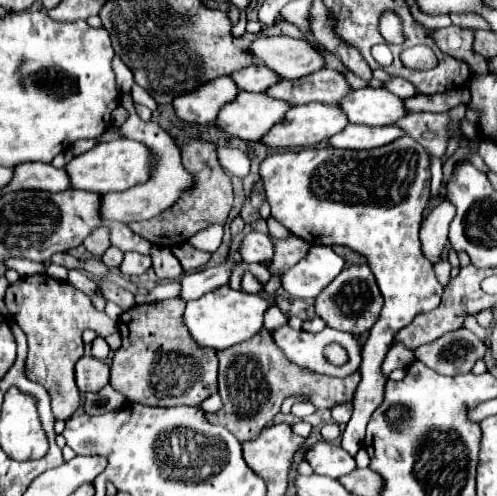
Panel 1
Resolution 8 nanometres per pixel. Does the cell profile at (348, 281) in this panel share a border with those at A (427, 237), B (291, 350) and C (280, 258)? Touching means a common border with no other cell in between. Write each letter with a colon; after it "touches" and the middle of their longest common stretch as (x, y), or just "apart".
A: apart
B: touches (342, 330)
C: apart

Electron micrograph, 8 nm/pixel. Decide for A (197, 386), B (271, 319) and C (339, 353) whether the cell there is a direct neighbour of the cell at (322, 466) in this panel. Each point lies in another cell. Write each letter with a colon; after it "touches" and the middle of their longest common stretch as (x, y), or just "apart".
A: apart
B: apart
C: apart

